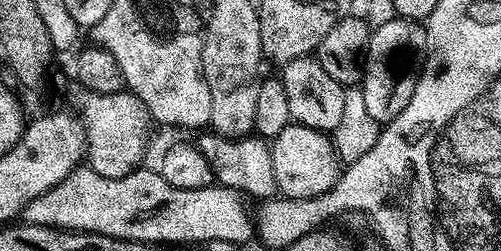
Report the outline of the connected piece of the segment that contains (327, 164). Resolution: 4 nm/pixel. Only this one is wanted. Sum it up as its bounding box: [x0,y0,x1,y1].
[270,125,341,197]

